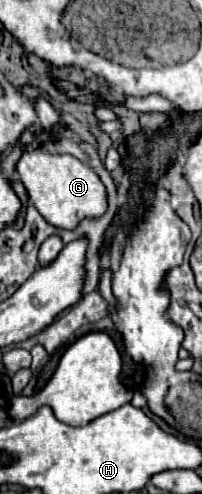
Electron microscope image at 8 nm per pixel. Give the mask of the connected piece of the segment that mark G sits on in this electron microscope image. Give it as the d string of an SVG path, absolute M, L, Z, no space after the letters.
M43 148L23 152L17 162L17 174L25 184L33 206L57 230L75 230L85 218L99 218L107 212L107 190L89 164L69 154L49 154Z

